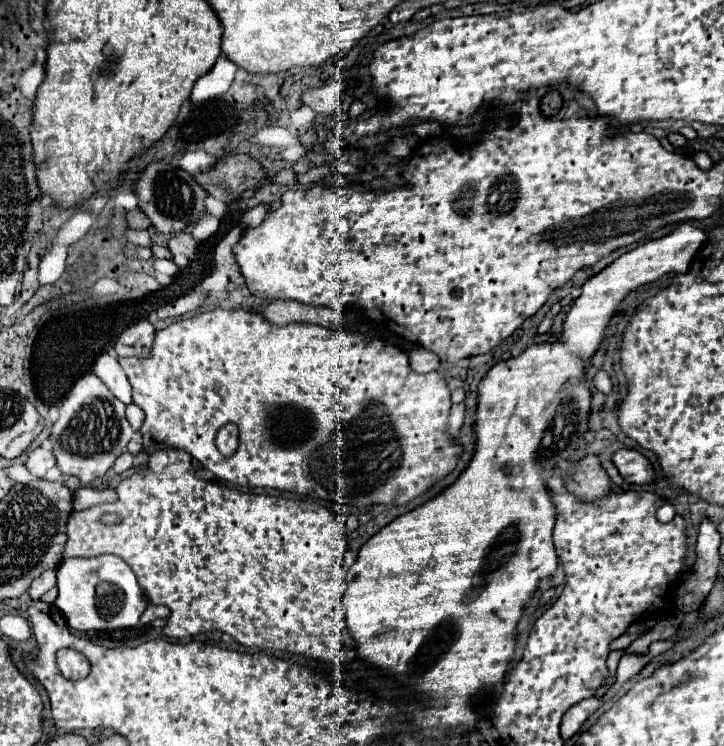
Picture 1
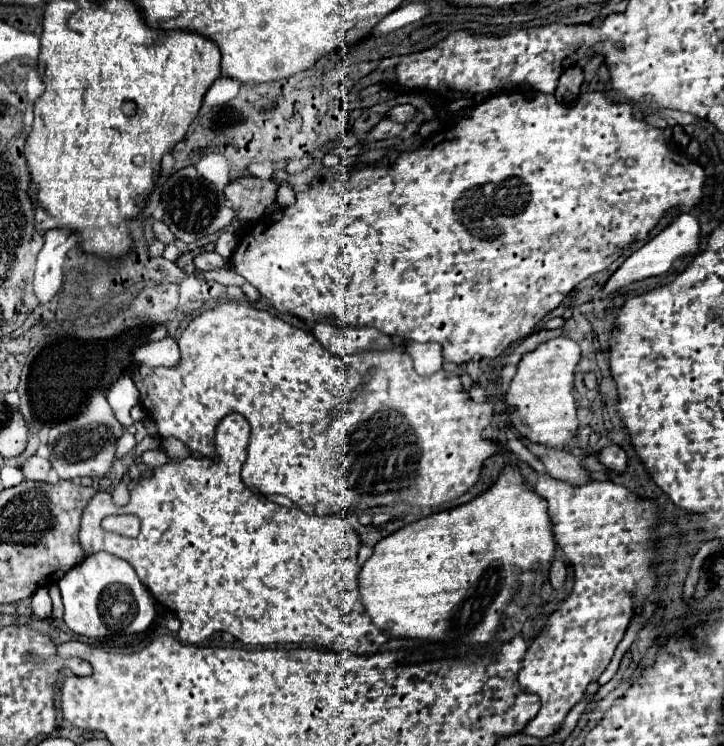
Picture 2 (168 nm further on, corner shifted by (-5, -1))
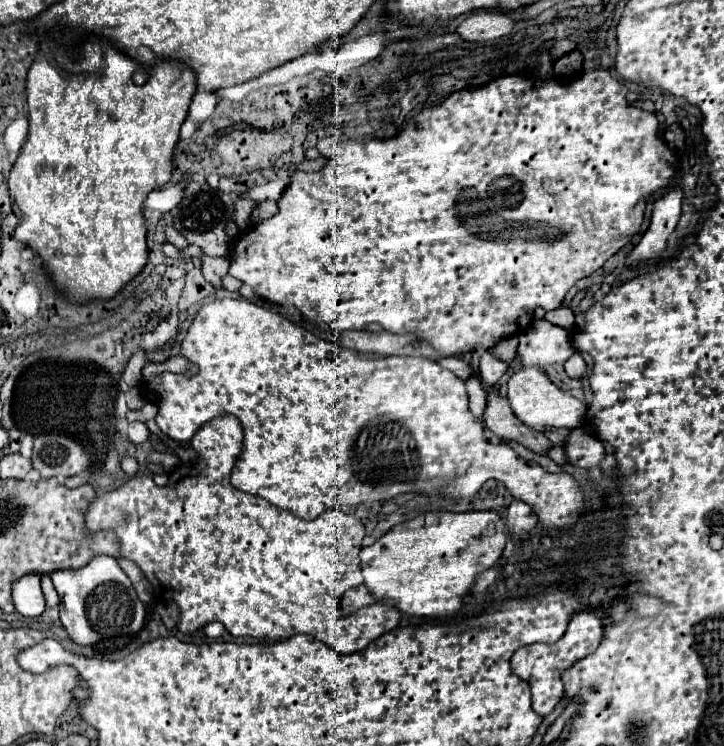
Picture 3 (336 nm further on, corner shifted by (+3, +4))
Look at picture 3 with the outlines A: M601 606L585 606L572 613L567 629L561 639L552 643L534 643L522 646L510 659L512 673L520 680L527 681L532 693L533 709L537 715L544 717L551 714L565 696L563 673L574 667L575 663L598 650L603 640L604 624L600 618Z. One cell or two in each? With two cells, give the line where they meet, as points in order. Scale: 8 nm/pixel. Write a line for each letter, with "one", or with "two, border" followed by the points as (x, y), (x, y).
A: one

